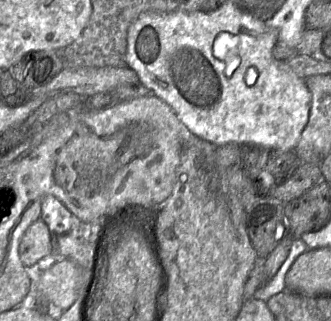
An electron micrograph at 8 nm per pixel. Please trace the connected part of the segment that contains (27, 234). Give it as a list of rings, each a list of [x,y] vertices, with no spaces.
[[[38,219],[24,232],[19,244],[19,256],[27,269],[41,265],[41,261],[49,259],[55,252],[55,236],[47,224]]]

